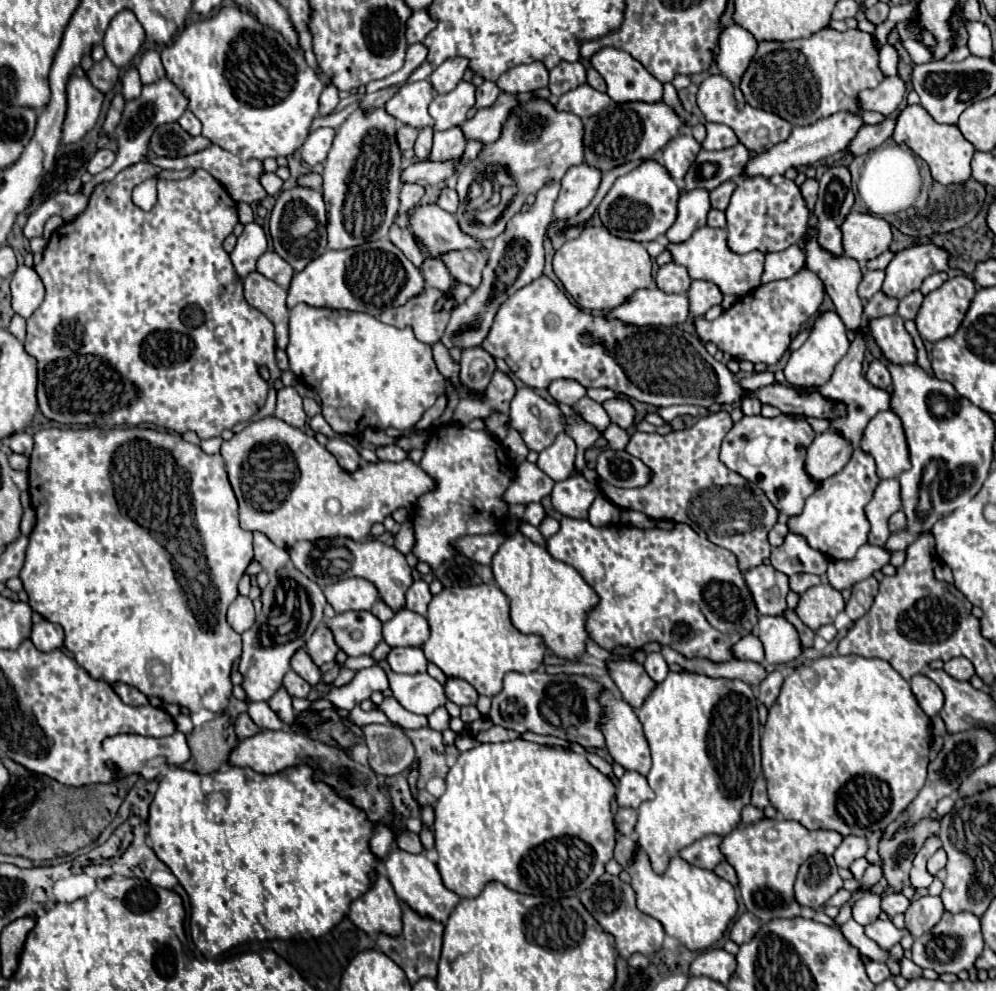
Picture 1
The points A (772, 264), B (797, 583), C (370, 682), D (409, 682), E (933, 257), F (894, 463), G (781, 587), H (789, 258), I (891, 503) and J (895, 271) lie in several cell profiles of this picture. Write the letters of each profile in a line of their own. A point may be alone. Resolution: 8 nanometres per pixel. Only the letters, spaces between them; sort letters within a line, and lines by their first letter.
A H
B
C
D
E J
F
G
I

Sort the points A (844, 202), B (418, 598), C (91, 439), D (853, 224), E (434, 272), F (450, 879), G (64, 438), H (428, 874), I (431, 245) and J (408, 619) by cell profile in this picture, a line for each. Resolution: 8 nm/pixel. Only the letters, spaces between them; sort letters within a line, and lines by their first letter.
A
B
C G
D
E
F
H
I
J

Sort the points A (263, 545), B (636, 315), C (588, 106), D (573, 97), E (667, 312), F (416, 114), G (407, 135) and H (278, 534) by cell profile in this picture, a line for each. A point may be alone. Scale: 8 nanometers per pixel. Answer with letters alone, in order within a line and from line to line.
A
B E
C D
F
G
H

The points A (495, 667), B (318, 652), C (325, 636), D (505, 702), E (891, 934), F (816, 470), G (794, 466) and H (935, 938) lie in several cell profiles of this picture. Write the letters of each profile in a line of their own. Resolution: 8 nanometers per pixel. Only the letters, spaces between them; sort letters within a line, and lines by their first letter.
A
B C
D
E
F
G
H

